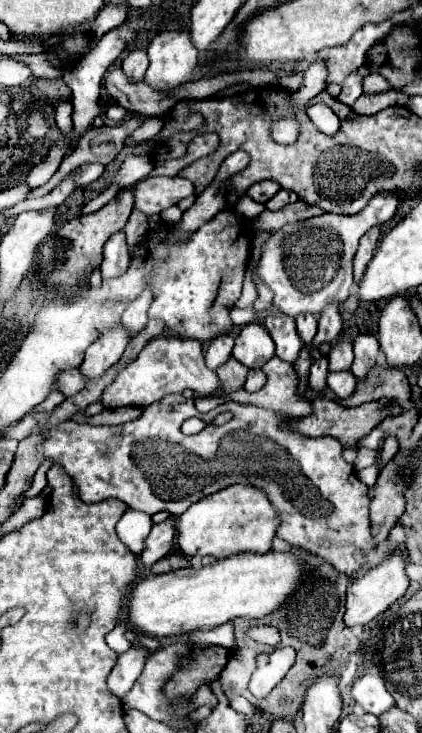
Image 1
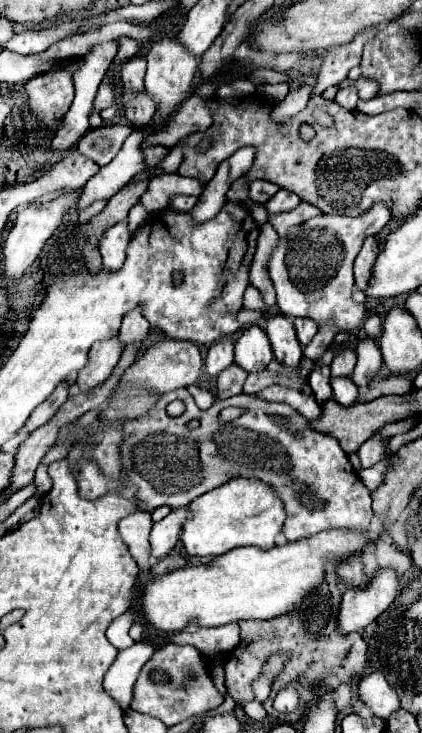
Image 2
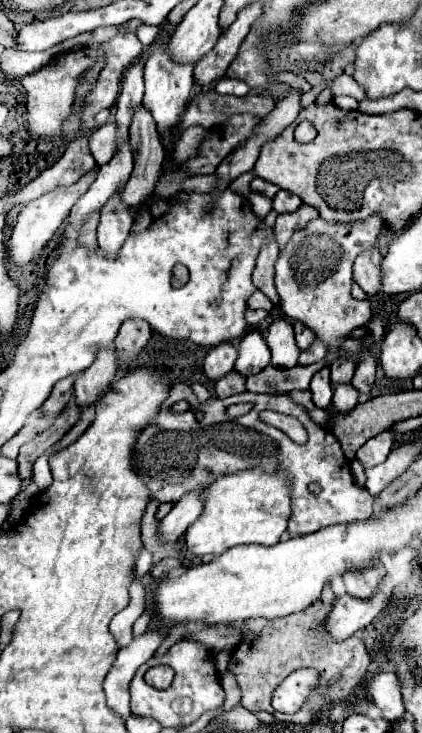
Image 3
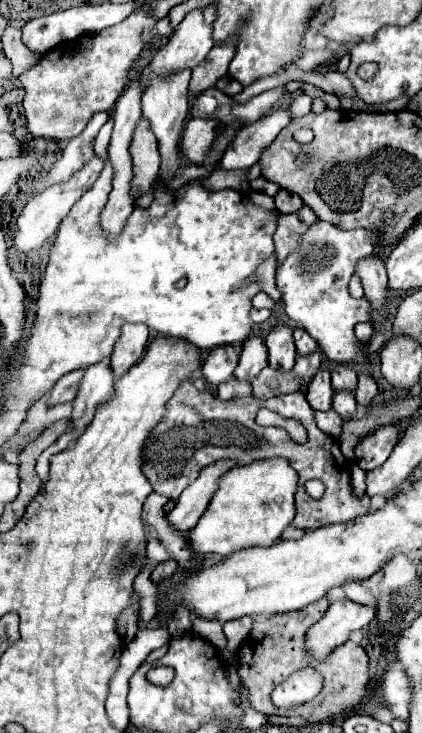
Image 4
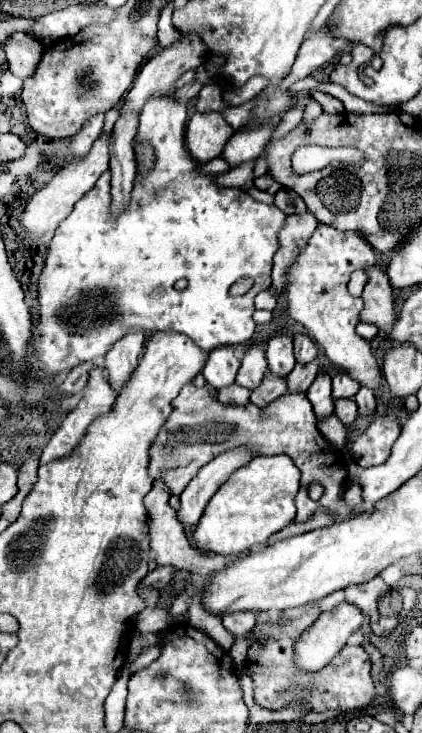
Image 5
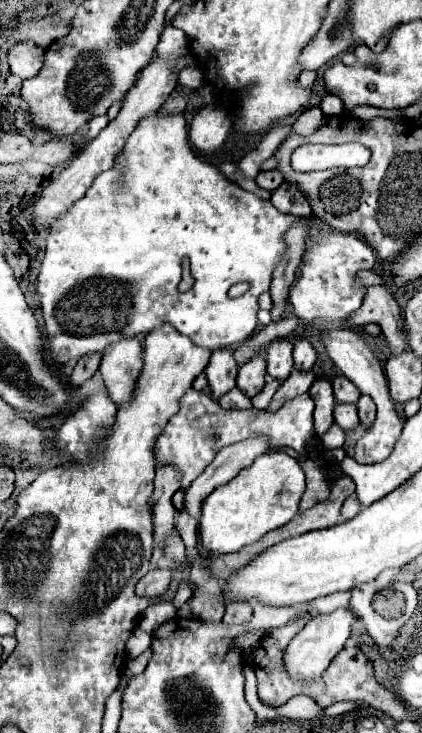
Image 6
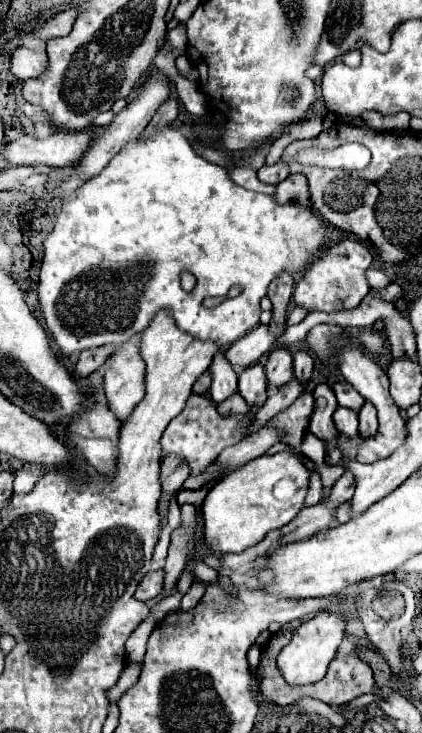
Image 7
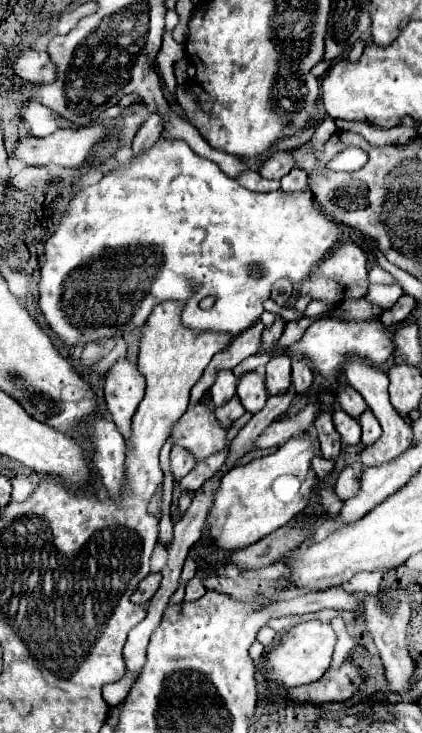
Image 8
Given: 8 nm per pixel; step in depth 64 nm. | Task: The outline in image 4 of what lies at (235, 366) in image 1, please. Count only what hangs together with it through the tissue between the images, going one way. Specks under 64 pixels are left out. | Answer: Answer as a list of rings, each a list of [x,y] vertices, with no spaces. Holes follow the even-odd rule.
[[[226,380],[224,384],[218,386],[218,398],[220,400],[230,400],[230,398],[238,398],[238,396],[250,396],[252,394],[252,388],[248,382],[242,382],[242,380]]]

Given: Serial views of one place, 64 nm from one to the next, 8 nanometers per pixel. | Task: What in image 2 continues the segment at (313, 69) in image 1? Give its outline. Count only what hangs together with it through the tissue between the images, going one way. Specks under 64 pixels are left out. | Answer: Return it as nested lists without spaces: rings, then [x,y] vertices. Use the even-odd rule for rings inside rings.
[[[304,84],[304,86],[300,86],[300,88],[296,88],[296,90],[290,90],[290,94],[274,108],[274,112],[272,112],[274,120],[276,120],[278,124],[284,124],[284,122],[288,122],[294,114],[302,112],[302,110],[306,108],[308,100],[312,98],[312,90],[314,90],[312,84]]]

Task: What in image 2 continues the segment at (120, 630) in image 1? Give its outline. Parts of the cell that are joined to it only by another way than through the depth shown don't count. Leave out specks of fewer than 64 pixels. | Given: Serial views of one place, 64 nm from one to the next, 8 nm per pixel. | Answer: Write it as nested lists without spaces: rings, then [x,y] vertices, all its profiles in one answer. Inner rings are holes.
[[[128,610],[128,612],[124,612],[122,616],[118,616],[118,618],[110,624],[110,628],[106,630],[108,642],[110,642],[114,648],[117,648],[117,650],[124,650],[124,648],[128,648],[128,646],[134,644],[134,640],[128,636],[128,628],[132,626],[134,618],[136,618],[134,610]]]

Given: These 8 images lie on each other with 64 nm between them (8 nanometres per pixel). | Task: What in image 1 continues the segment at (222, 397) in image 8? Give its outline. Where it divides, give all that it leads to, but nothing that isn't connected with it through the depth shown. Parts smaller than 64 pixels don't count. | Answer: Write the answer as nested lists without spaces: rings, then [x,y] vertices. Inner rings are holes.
[[[228,334],[216,336],[206,350],[206,366],[208,368],[218,368],[220,364],[224,364],[232,354],[232,346],[234,346],[232,336],[228,336]]]

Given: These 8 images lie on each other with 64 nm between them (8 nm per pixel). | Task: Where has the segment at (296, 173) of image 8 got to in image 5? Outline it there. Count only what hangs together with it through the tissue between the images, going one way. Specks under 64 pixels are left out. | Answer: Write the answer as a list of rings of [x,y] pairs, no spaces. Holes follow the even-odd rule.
[[[280,188],[280,190],[276,192],[274,204],[276,204],[284,214],[300,214],[300,212],[306,212],[304,200],[302,200],[296,192],[292,192],[292,190],[288,190],[288,188]]]

